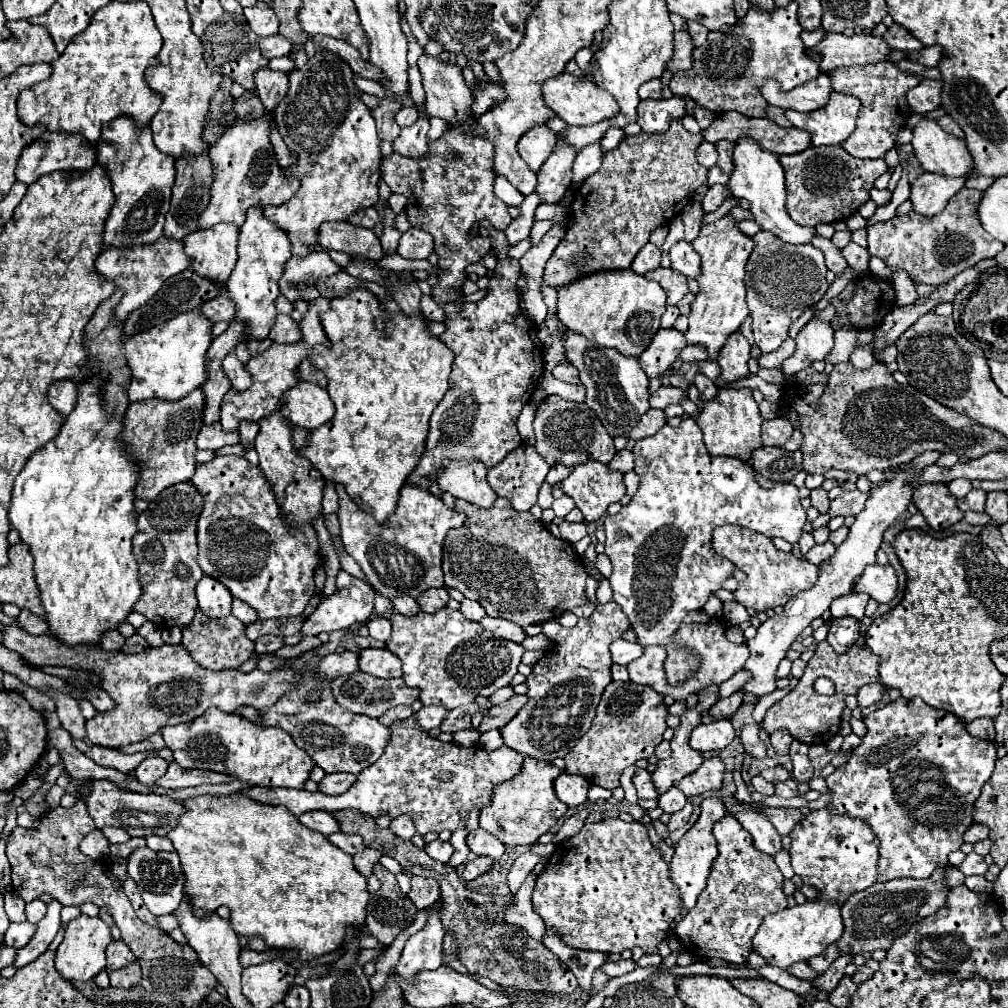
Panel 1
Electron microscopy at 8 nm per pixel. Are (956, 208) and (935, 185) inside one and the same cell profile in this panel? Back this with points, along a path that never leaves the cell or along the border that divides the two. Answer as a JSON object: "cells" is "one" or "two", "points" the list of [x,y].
{"cells":"two","points":[[913,210],[928,218],[934,217],[941,213],[947,206],[947,203],[953,198],[953,195],[956,195],[957,191],[960,191],[965,186]]}

